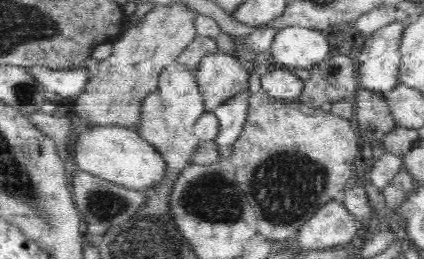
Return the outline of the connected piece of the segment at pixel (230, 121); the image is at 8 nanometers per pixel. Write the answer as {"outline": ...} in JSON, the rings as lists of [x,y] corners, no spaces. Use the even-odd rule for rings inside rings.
{"outline":[[[249,90],[242,92],[241,95],[234,96],[234,99],[220,104],[213,113],[218,117],[220,130],[213,140],[217,143],[219,158],[228,159],[234,150],[233,144],[242,134],[247,108],[249,107]]]}

